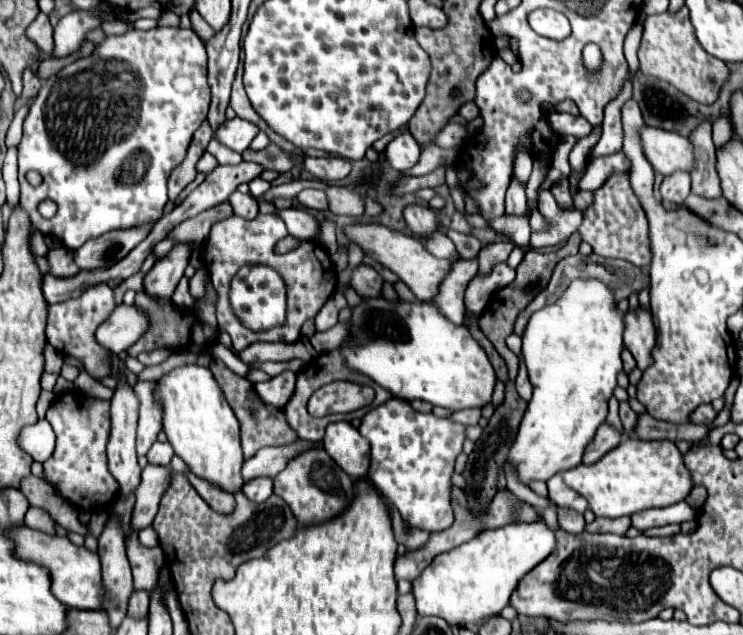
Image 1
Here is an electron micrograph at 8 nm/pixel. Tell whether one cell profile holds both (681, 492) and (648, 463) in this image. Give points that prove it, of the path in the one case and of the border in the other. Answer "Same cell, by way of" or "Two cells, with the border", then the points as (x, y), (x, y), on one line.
Same cell, by way of (675, 484)

